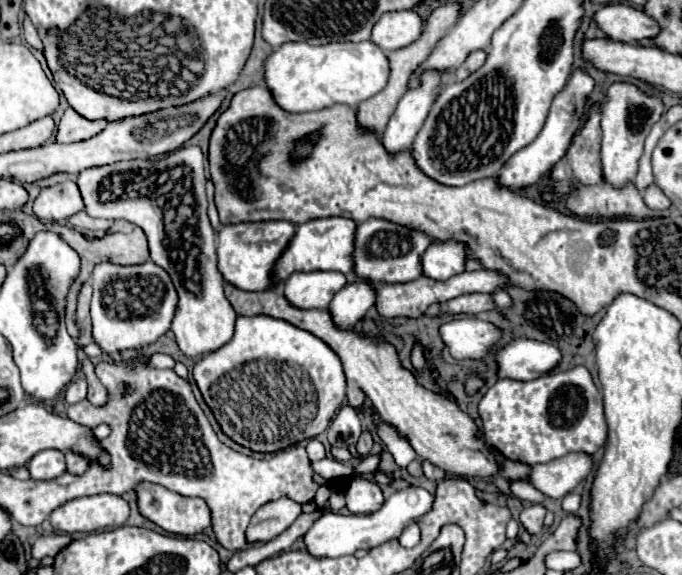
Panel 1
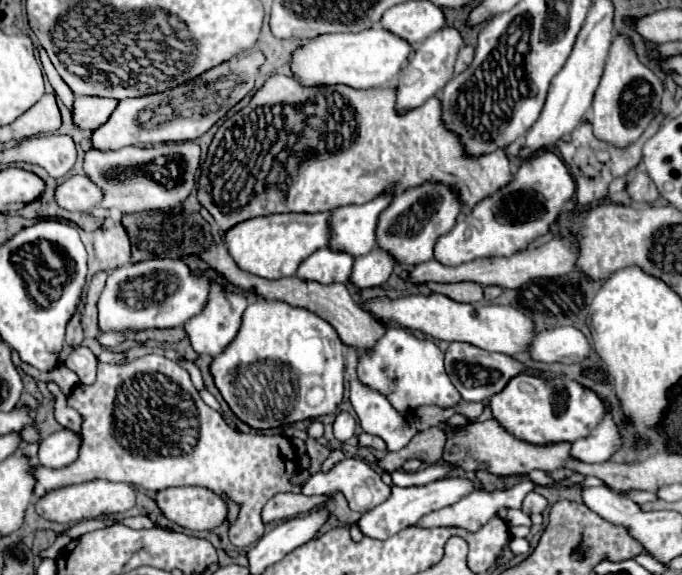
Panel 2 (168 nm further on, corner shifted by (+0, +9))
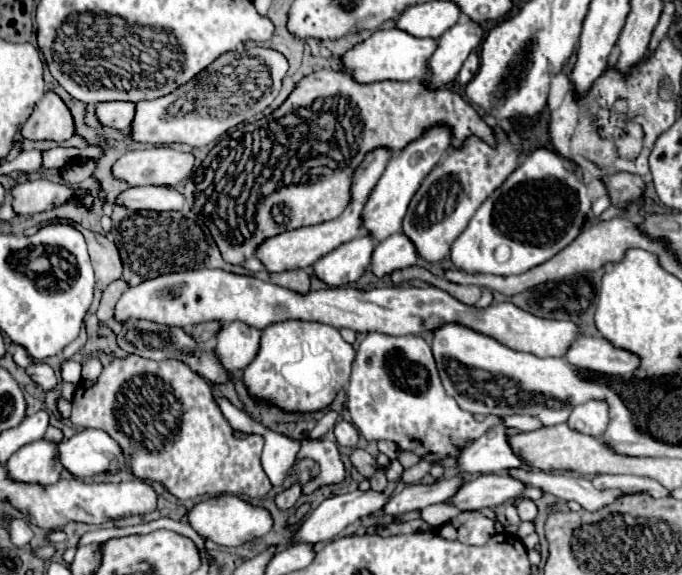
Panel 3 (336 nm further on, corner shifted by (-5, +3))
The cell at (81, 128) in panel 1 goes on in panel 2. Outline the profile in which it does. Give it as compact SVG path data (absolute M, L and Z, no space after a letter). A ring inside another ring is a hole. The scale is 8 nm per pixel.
M76 97L72 105L72 121L78 129L94 131L102 123L108 121L112 111L116 109L116 99L104 99L104 97Z

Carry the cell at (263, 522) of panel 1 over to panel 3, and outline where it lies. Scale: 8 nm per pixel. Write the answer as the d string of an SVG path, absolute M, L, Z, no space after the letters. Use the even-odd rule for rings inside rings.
M295 483L295 485L291 485L289 489L281 491L281 493L275 497L275 501L277 501L277 507L281 507L281 509L291 509L291 507L297 503L299 497L301 497L301 485Z

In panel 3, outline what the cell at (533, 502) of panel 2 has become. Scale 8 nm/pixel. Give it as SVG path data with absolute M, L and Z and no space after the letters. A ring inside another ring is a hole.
M523 499L523 501L517 505L517 513L519 513L521 521L531 521L531 519L535 519L535 515L537 515L537 507L535 507L535 503L533 503L531 499Z

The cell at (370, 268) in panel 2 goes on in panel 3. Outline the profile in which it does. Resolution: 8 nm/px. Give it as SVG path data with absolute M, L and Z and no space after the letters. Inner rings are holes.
M399 231L377 243L373 251L371 269L377 277L383 277L395 269L405 269L405 267L415 265L417 259L419 255L413 241L403 231Z

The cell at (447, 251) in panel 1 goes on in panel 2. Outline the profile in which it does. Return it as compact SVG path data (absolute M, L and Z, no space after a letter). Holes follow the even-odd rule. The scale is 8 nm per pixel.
M540 151L536 157L522 161L508 187L480 201L470 213L462 215L446 235L438 237L434 259L454 267L480 257L506 257L522 251L534 237L550 231L558 213L564 209L564 203L574 195L574 189L574 179L562 159L552 151Z

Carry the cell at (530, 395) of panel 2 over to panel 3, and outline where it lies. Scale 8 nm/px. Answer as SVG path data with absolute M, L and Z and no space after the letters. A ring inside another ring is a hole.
M587 401L583 405L577 405L571 411L571 417L567 425L573 431L585 433L585 435L603 435L609 425L609 403L607 401Z

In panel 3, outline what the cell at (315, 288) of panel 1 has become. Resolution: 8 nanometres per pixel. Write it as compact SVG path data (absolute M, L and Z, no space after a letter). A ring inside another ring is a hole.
M363 233L349 243L339 245L325 257L321 257L313 269L319 279L329 287L341 287L355 283L365 269L371 265L371 253L375 249L375 239L369 233Z

